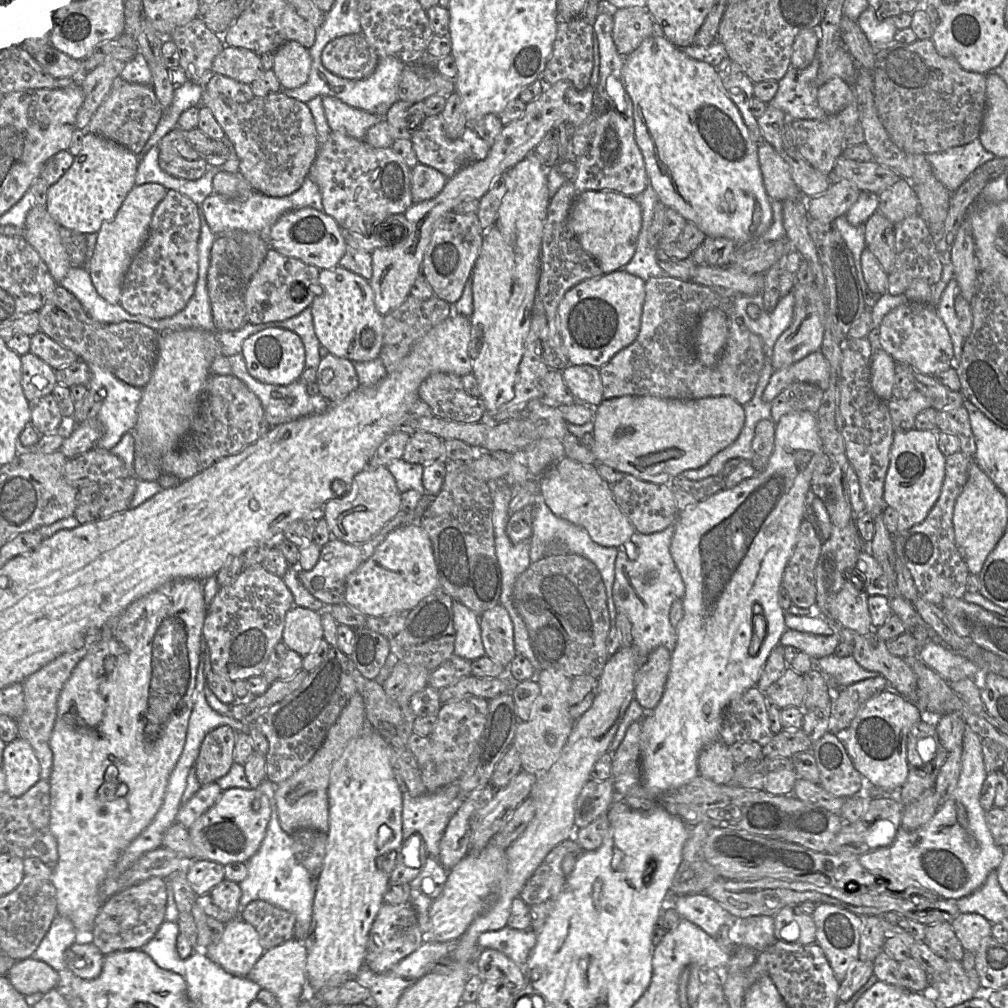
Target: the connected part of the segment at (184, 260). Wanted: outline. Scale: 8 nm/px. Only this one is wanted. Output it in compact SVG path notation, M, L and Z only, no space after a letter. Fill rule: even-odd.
M169 189L153 212L149 236L130 264L122 284L120 305L129 314L161 319L173 316L187 305L198 280L200 229L198 205Z

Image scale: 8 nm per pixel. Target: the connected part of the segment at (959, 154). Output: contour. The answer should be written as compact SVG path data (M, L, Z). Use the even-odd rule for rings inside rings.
M974 139L963 146L950 148L946 151L924 154L930 164L935 177L950 191L955 191L970 175L984 163L993 160L996 156L987 151L980 140Z

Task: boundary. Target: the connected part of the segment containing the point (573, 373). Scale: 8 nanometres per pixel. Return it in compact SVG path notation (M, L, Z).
M570 364L562 374L565 384L581 404L594 409L600 405L604 398L599 368L589 364Z

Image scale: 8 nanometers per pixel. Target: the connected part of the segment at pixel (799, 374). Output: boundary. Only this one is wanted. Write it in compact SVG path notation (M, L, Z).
M820 350L793 364L795 381L818 385L823 391L829 386L830 365Z

